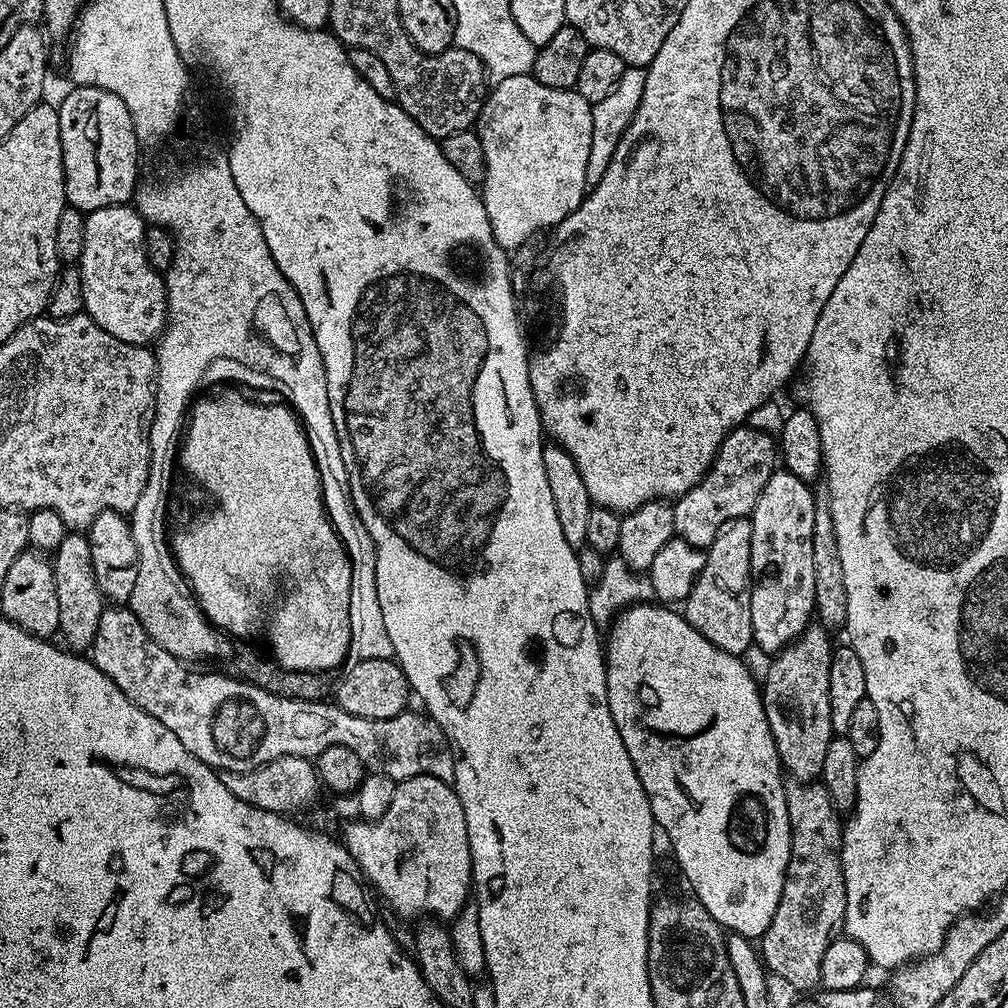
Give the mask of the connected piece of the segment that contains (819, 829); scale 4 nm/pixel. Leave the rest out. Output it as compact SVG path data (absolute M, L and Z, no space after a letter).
M820 782L785 783L784 797L790 822L790 858L786 866L778 910L774 910L770 926L764 935L759 937L758 952L764 961L765 969L774 970L799 990L812 987L815 989L820 982L822 958L826 955L826 946L830 946L832 940L841 939L846 918L846 882L840 857L844 845L842 816L837 812L831 794Z

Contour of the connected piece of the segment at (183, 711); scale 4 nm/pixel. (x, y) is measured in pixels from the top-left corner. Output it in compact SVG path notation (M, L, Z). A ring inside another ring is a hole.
M127 606L105 607L98 634L90 649L90 659L105 672L146 714L158 718L166 730L174 730L178 734L178 742L194 754L203 764L220 772L249 772L255 768L266 766L283 756L306 756L314 758L322 754L330 746L346 746L354 750L361 758L365 769L371 772L386 774L394 781L409 780L416 776L434 776L440 781L454 782L454 762L452 748L442 733L442 728L429 716L417 718L412 712L405 712L392 719L366 719L356 717L344 711L332 702L302 702L290 698L278 698L278 694L270 694L258 686L248 684L244 680L236 680L233 676L216 672L191 672L187 663L171 656L138 622L132 609Z

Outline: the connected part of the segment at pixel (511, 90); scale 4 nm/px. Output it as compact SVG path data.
M530 74L526 76L511 76L499 81L489 91L484 104L480 107L480 119L474 125L474 131L480 136L482 152L485 154L485 174L482 181L482 195L486 214L490 218L490 230L498 242L506 250L515 250L529 243L531 237L539 228L555 229L556 225L561 224L572 211L584 201L586 189L589 187L586 182L586 162L590 162L590 134L594 130L592 121L592 105L570 88L555 88L554 86L542 86Z

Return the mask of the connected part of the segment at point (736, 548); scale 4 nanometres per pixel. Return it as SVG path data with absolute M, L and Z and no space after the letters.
M747 516L734 518L730 522L722 522L722 530L718 530L718 538L704 553L704 565L690 590L690 594L682 602L682 615L685 620L709 640L714 646L726 650L738 657L745 655L747 648L753 647L752 623L750 622L750 598L752 586L752 563L750 562L750 534L752 522Z

